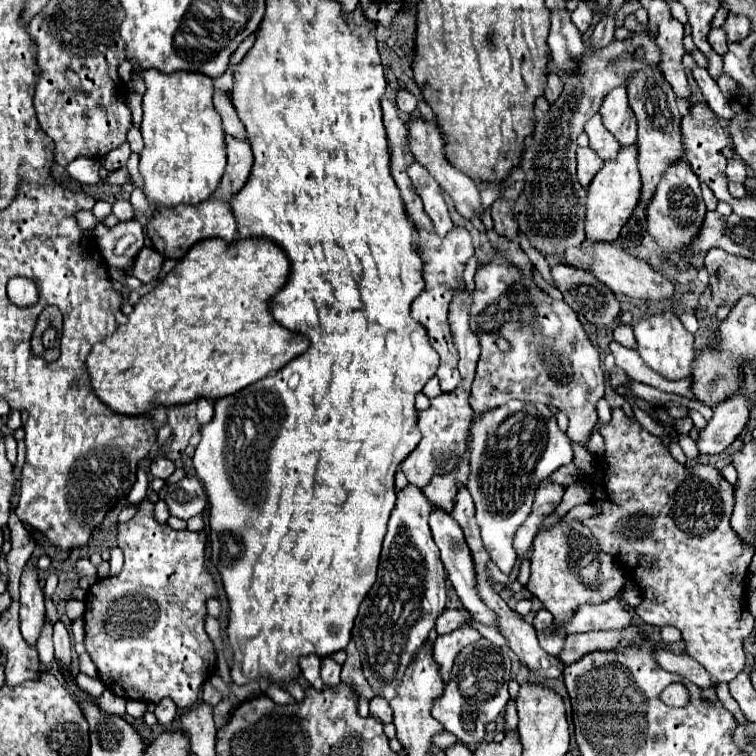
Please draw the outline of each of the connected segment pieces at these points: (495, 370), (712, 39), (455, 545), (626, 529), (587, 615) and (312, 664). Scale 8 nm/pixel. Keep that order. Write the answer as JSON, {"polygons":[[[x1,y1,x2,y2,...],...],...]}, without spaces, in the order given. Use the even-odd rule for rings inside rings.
{"polygons":[[[494,254,494,258,480,266,476,272,476,290,472,294,472,306,470,306,470,330,478,336,480,342,480,360,476,378,472,382,472,394,470,394,470,406,474,412,486,412,496,406,506,404,508,400,522,400,522,402,542,402,546,406,556,406,560,412,564,412,570,420,568,436,578,442,586,444,590,438,592,428,596,426,596,404,604,396,606,388,606,374,600,368,600,354,588,340,588,334,584,332,582,324,576,318,576,312,570,310,566,302,552,302,552,298,540,290,530,278,526,278,518,268,514,268,502,254],[502,336,508,340,510,350,502,352,496,346,496,338]],[[714,28,714,30,710,30,710,34,708,34,708,42,710,42,710,46,712,46,712,50,714,50,716,54,724,56,724,54,728,52,728,44,726,44,724,30,722,30,722,28]],[[432,510,432,514,430,514,430,528,432,528,434,542,440,548,440,558,442,558,442,564,444,564,446,572,448,572,448,580,454,584,456,594,460,596,464,608,468,608,478,622,496,626,496,614,492,614,492,610,488,610,484,606,484,602,480,602,480,598,476,594,476,586,474,586,476,584,476,574,474,574,474,566,472,566,472,556,470,556,468,544,464,542,464,532,460,530,460,526,450,518,450,514,440,512,440,510]],[[621,408,612,410,612,420,600,426,598,432,604,438,604,456,594,464,594,472,582,478,592,490,592,506,598,514,584,518,582,524,596,536,600,548,616,558,620,568,630,566,630,576,636,580,642,594,642,604,636,606,636,614,646,624,678,628,686,642,688,656,700,662,714,682,736,678,744,670,742,640,754,630,754,616,746,604,746,570,754,548,732,534,730,514,734,488,714,466,680,466,670,452,660,446,660,438,652,436]],[[612,598,598,606,592,604,580,606,570,626,566,626,566,632,574,634,590,630,614,630,614,628,626,628,630,624,632,624,632,614,616,598]],[[304,656,300,658,300,670,302,670,302,676,310,682,310,686,314,686,316,690,322,690,324,684,320,680,320,658,318,656]]]}

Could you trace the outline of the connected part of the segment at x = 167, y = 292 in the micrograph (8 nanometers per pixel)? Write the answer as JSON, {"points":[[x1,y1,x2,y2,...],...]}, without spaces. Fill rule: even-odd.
{"points":[[222,238,198,242,174,270,134,306,128,322,92,348,86,364,96,396,120,414,140,416,158,404,188,404,198,398,218,400,278,372,310,346,306,336,280,326,268,306,270,298,286,284,288,272,290,262,284,250,268,238,240,238,230,244]]}

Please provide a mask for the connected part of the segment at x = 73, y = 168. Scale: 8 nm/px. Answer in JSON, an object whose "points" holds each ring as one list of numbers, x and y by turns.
{"points":[[76,158,74,162,70,162,68,166,66,166,66,170,68,170,68,174,74,178,74,180,78,180,78,182,84,182,84,184,98,184,102,178,100,178,100,174,98,174,98,170,100,170,100,160,96,160,96,158]]}

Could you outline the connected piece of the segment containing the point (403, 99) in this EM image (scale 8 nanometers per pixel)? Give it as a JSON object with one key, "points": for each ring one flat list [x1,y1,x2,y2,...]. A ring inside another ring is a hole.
{"points":[[400,90,400,92,396,94,396,108,398,108,402,114,414,112,414,108,416,108,416,96,412,96,408,90]]}

